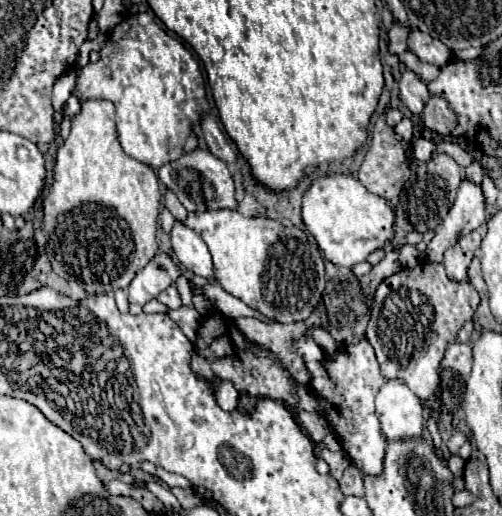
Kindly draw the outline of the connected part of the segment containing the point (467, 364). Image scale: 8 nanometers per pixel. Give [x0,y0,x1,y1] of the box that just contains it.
[440,344,472,378]

